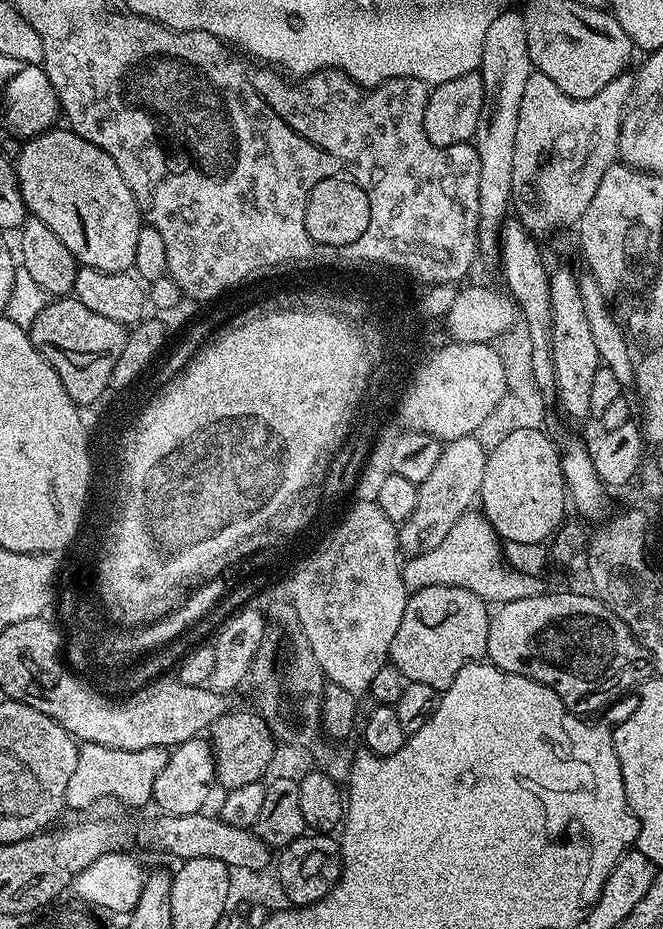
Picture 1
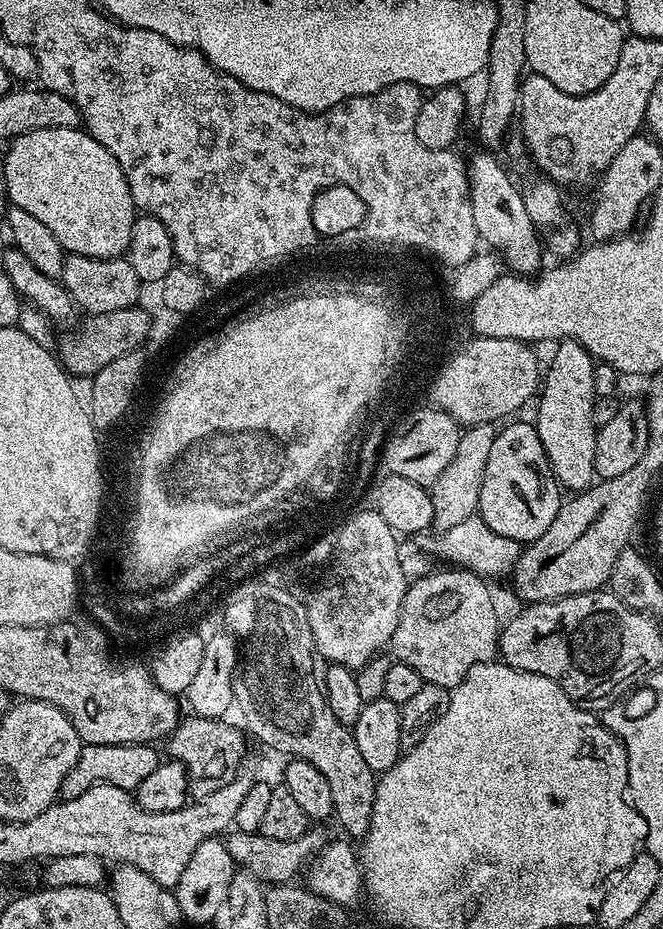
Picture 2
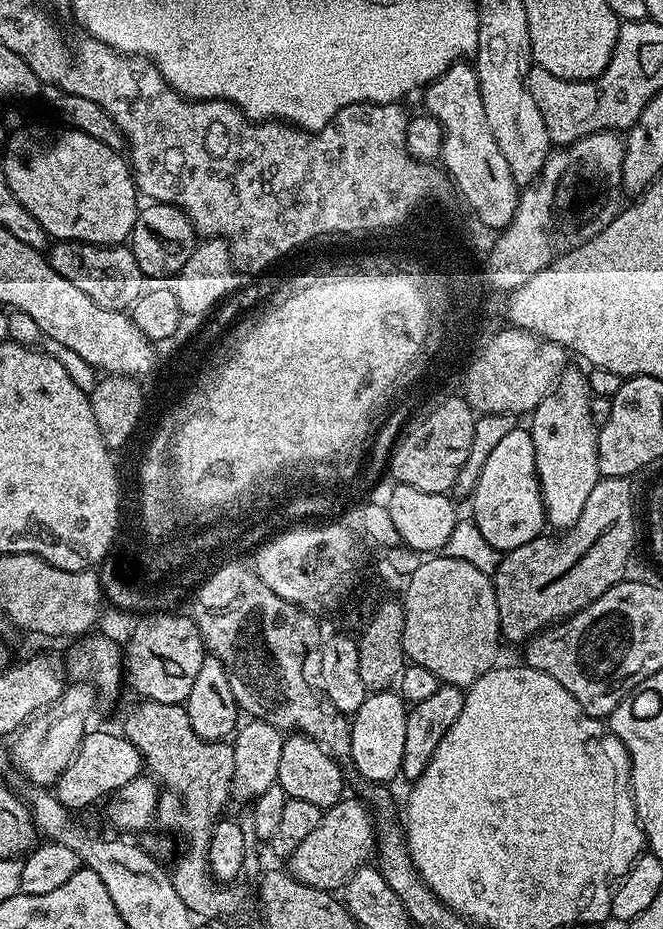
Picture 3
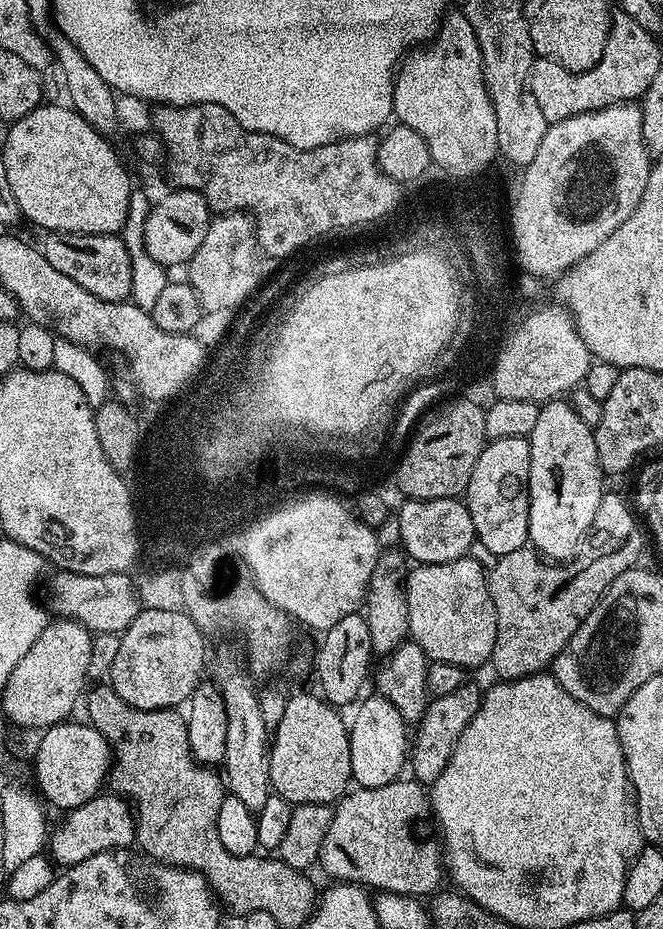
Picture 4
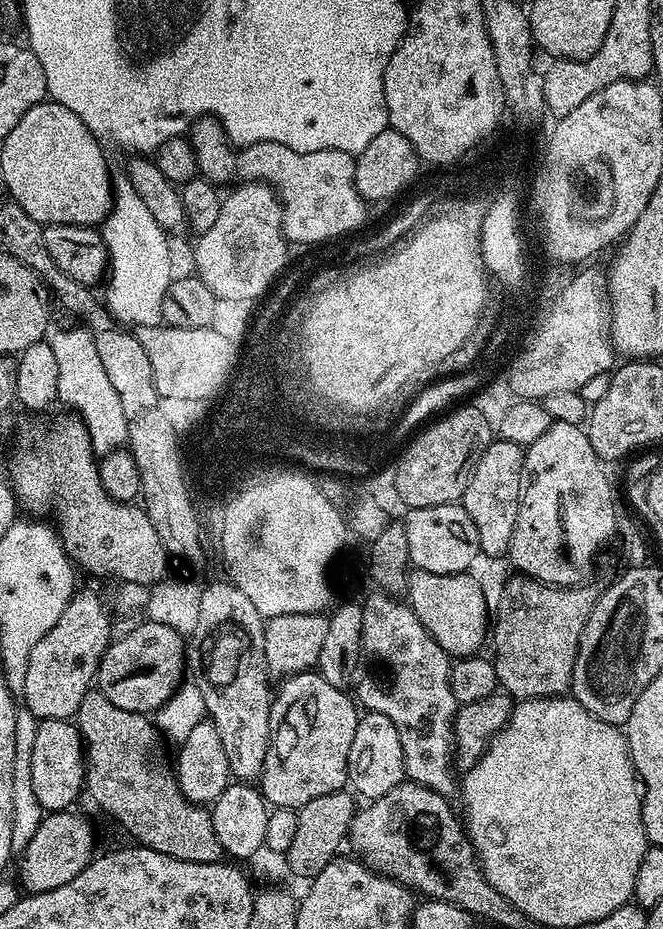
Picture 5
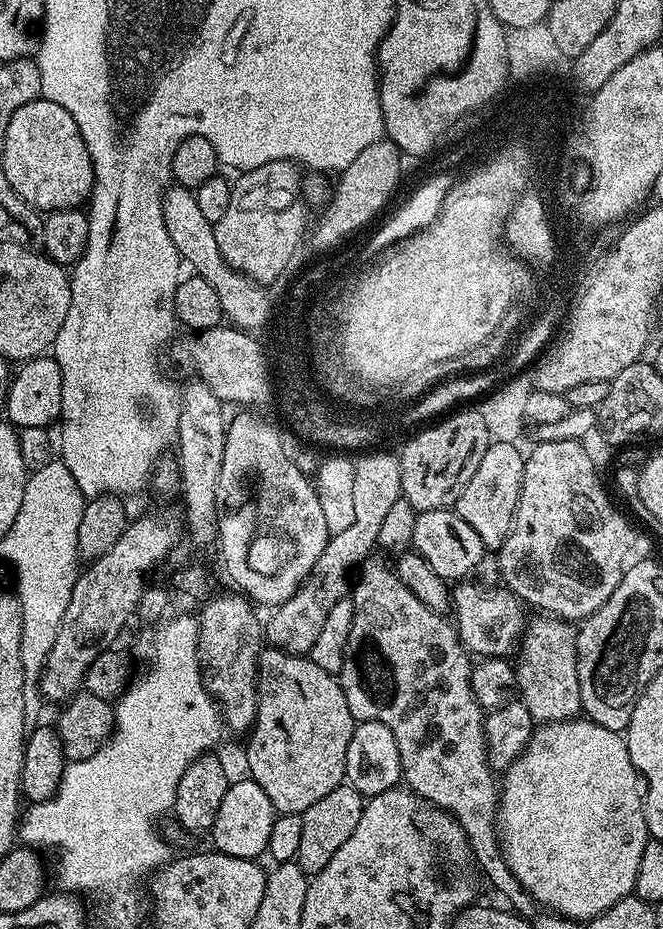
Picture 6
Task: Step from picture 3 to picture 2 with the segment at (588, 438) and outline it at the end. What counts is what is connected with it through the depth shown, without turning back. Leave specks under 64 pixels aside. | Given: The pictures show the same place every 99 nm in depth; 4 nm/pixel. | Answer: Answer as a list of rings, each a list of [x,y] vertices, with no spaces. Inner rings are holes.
[[[561,340],[555,348],[552,365],[549,368],[547,365],[542,376],[542,387],[538,392],[540,405],[536,408],[534,423],[538,430],[538,438],[542,438],[542,450],[546,450],[546,458],[550,458],[550,466],[561,489],[573,488],[571,491],[579,494],[592,487],[596,476],[596,364],[593,356],[576,340]]]

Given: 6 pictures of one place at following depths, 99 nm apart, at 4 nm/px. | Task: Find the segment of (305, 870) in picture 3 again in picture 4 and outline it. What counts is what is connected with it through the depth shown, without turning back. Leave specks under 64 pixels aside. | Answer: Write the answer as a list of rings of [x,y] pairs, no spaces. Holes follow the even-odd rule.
[[[397,778],[377,788],[356,786],[336,801],[318,861],[333,881],[417,898],[441,891],[446,865],[442,840],[432,821],[430,796],[425,785],[412,778],[404,779]]]

